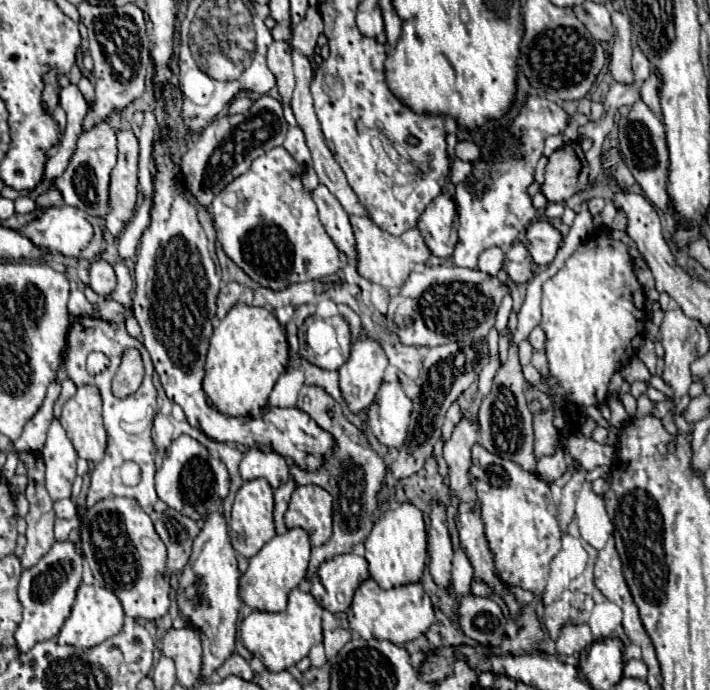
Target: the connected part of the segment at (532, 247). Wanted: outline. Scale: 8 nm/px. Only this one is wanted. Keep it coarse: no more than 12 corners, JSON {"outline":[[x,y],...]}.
{"outline":[[546,220],[526,228],[532,260],[546,266],[560,248],[560,232]]}

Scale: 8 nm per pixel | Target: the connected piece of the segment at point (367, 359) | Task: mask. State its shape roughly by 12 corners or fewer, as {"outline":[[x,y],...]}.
{"outline":[[358,338],[340,372],[350,412],[374,402],[388,358],[376,340]]}

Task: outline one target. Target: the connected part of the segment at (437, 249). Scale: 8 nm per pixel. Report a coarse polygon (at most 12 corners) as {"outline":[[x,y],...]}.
{"outline":[[436,196],[418,218],[428,250],[448,258],[456,246],[456,204]]}

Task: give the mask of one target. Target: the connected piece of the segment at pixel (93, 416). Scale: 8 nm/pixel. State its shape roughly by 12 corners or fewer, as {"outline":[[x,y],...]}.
{"outline":[[96,386],[78,388],[60,424],[80,458],[98,464],[106,452]]}

